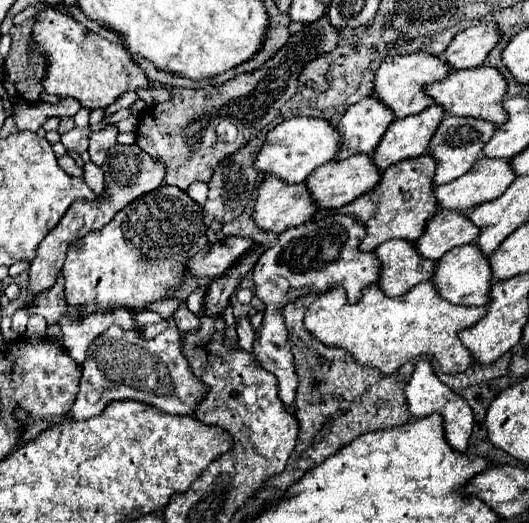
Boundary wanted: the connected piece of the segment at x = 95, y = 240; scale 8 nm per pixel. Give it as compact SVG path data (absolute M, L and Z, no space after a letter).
M163 184L133 200L101 230L73 240L69 246L63 266L69 308L85 306L85 312L95 308L143 310L149 302L167 298L167 290L185 276L185 262L209 244L205 230L203 208L177 186Z

